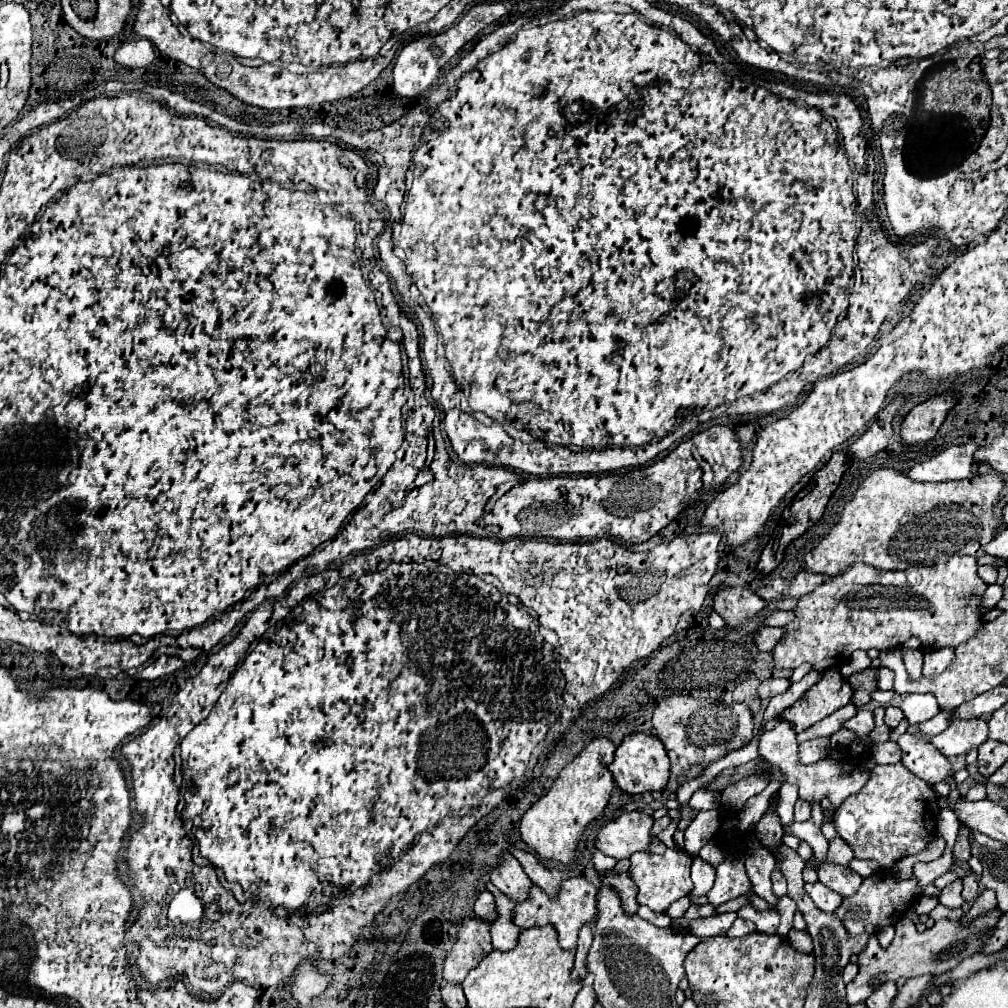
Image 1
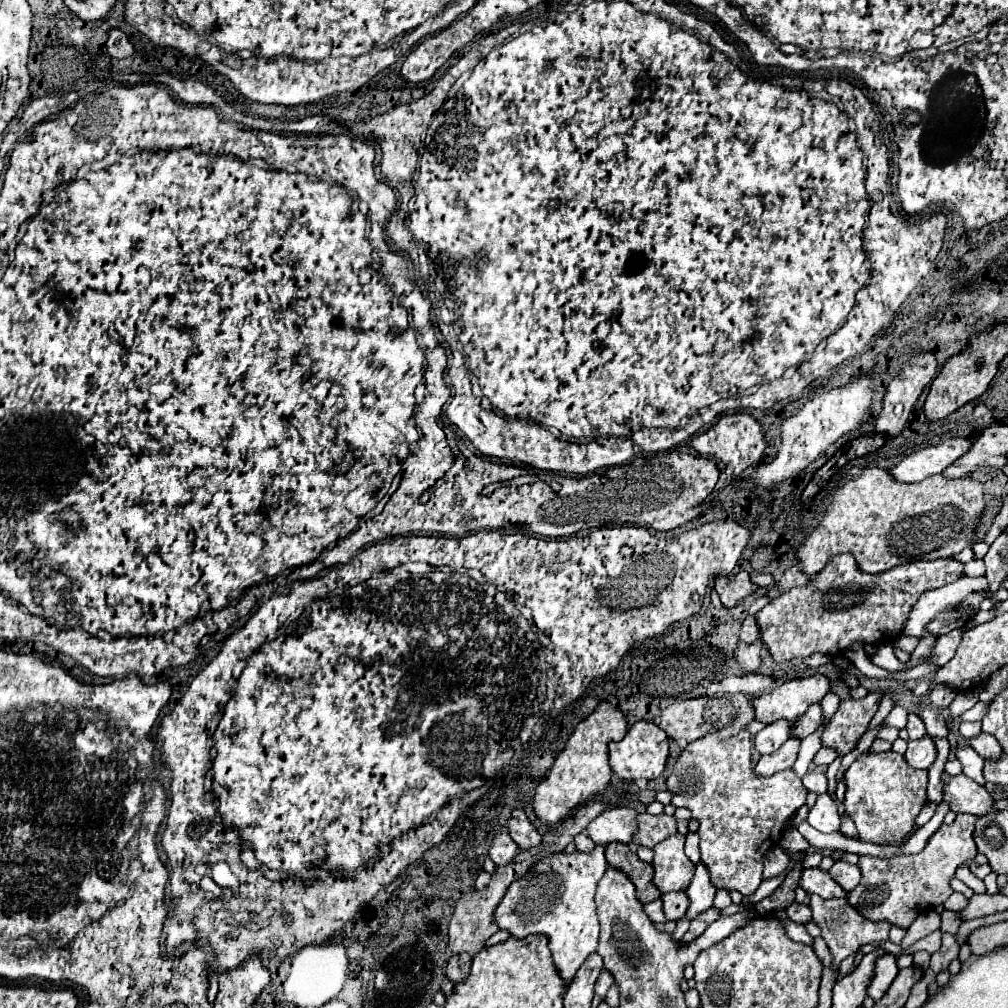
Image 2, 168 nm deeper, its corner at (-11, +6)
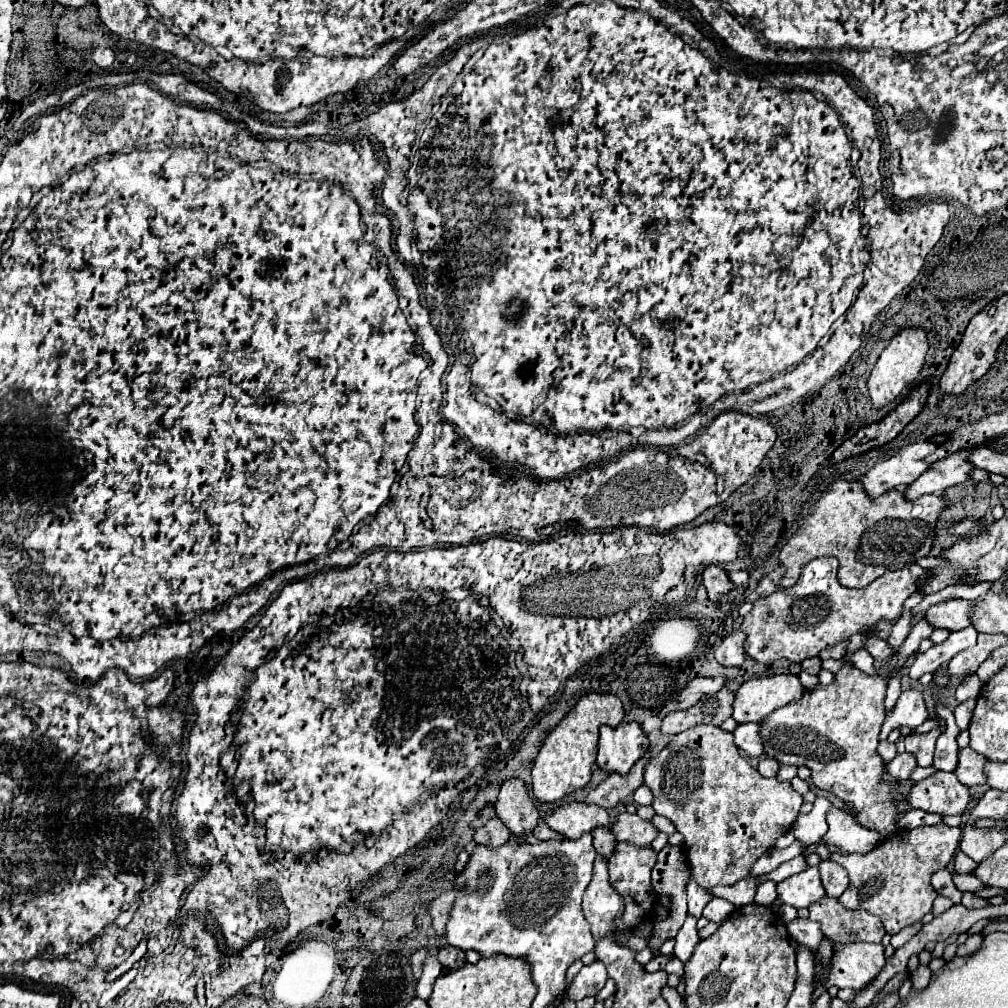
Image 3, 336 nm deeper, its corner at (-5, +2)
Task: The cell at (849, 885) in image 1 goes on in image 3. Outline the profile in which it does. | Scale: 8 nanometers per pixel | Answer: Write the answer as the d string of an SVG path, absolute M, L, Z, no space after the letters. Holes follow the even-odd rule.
M831 860L821 862L819 872L821 872L821 882L823 882L823 888L825 888L827 896L839 898L847 890L849 876L843 870L843 866L839 866L837 862L831 862Z

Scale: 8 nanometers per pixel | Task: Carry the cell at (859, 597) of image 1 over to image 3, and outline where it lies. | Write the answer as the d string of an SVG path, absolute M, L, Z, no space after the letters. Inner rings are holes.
M837 558L811 560L803 566L799 580L791 588L759 598L741 624L741 630L747 634L745 652L763 664L781 658L799 664L833 644L845 642L853 634L875 628L879 622L895 622L903 614L903 602L917 592L927 578L931 578L927 568L911 564L901 570L889 570L869 586L855 590L839 584L837 570Z

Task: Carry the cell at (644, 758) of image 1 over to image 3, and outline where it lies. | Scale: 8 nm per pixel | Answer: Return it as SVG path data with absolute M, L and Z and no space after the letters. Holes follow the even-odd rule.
M623 722L617 728L603 726L599 736L597 766L609 774L629 774L631 766L649 750L649 738L637 722Z

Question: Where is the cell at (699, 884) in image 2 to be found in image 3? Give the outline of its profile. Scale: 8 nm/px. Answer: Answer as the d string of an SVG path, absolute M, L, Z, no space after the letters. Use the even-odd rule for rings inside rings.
M689 914L689 916L685 918L681 930L679 930L677 936L675 936L677 942L675 942L675 950L673 950L673 954L675 954L679 960L683 960L683 962L687 962L687 958L691 958L691 952L693 952L695 944L701 940L695 924L697 924L697 918Z

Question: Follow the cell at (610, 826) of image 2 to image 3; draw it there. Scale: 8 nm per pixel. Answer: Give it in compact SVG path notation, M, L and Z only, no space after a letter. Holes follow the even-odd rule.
M569 802L557 808L549 818L547 818L549 828L561 832L567 838L581 838L583 834L603 826L611 828L611 820L607 810L601 806L583 806L583 802Z

